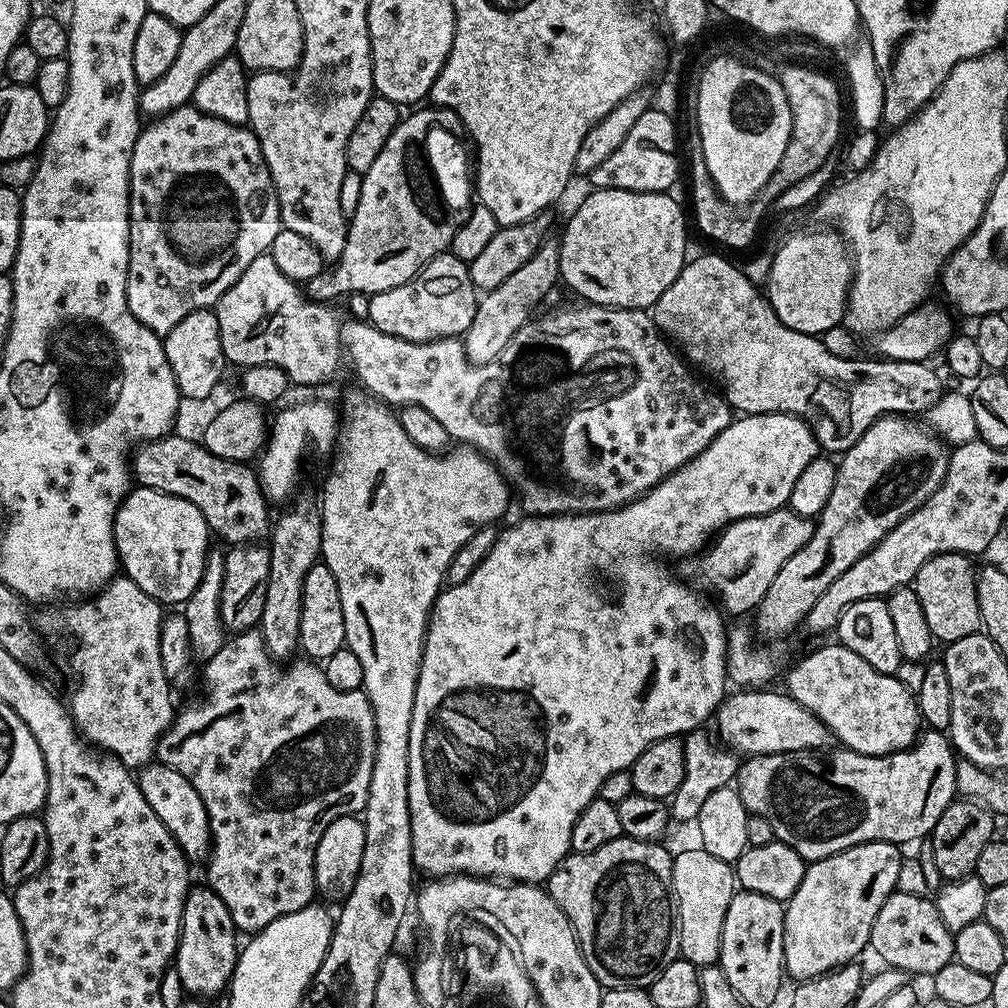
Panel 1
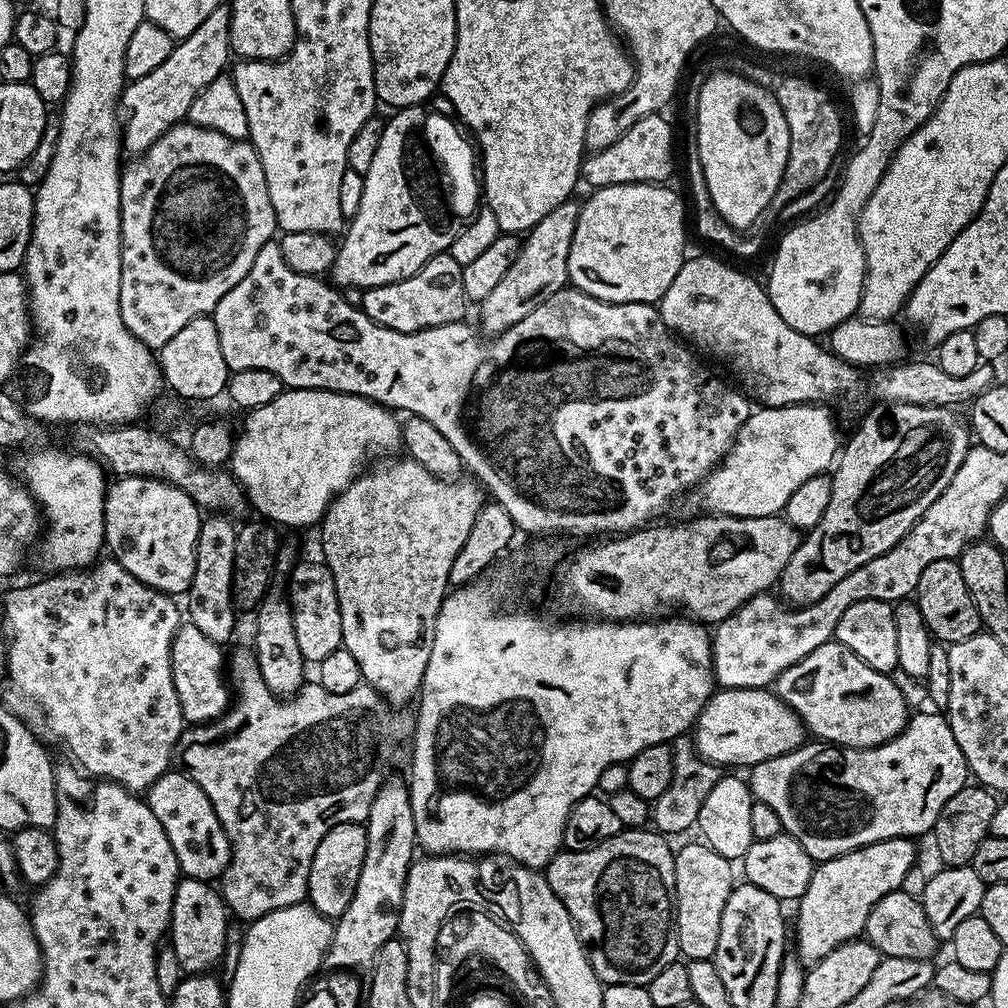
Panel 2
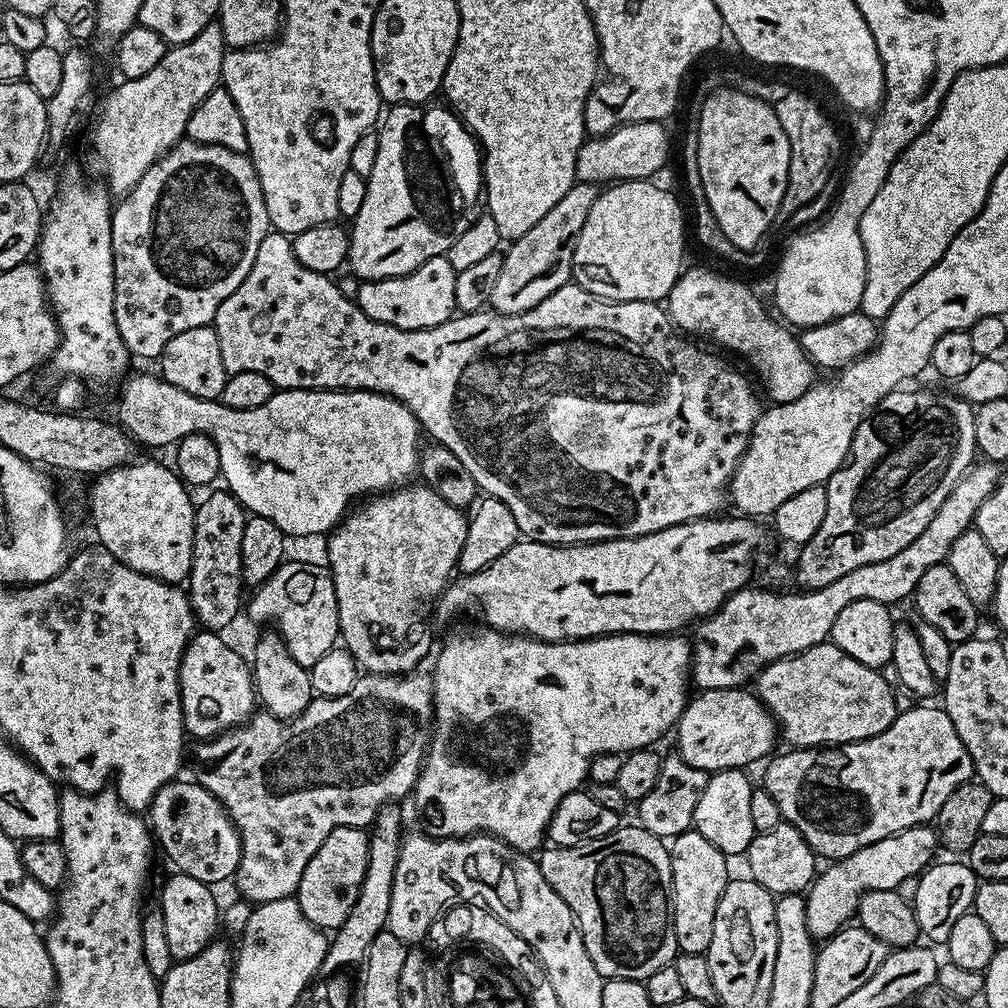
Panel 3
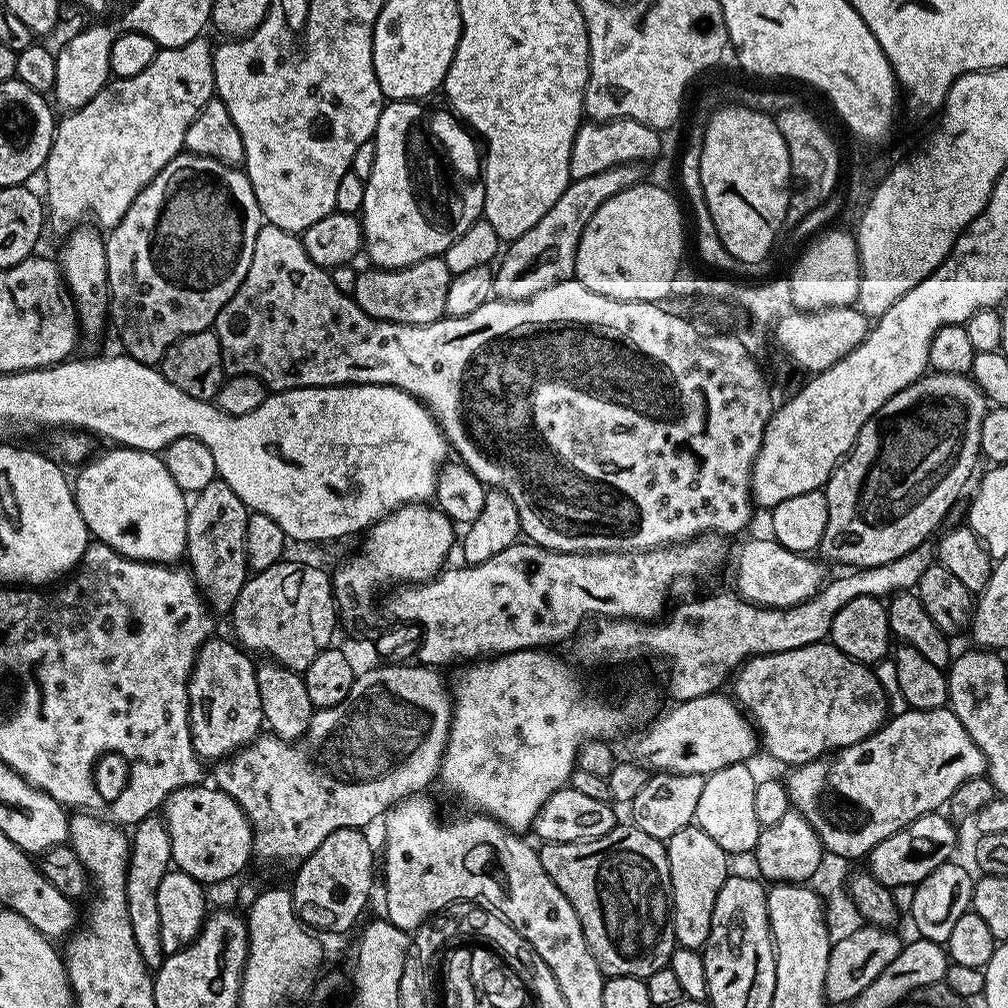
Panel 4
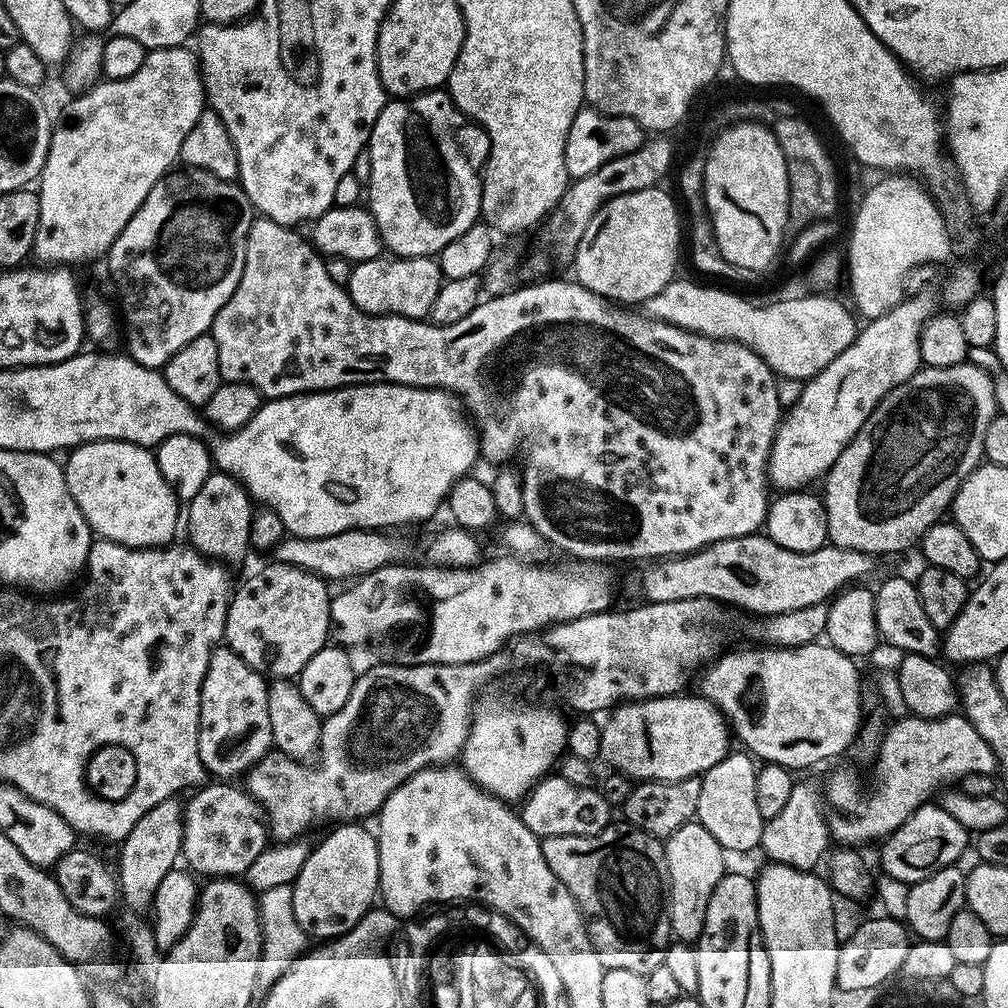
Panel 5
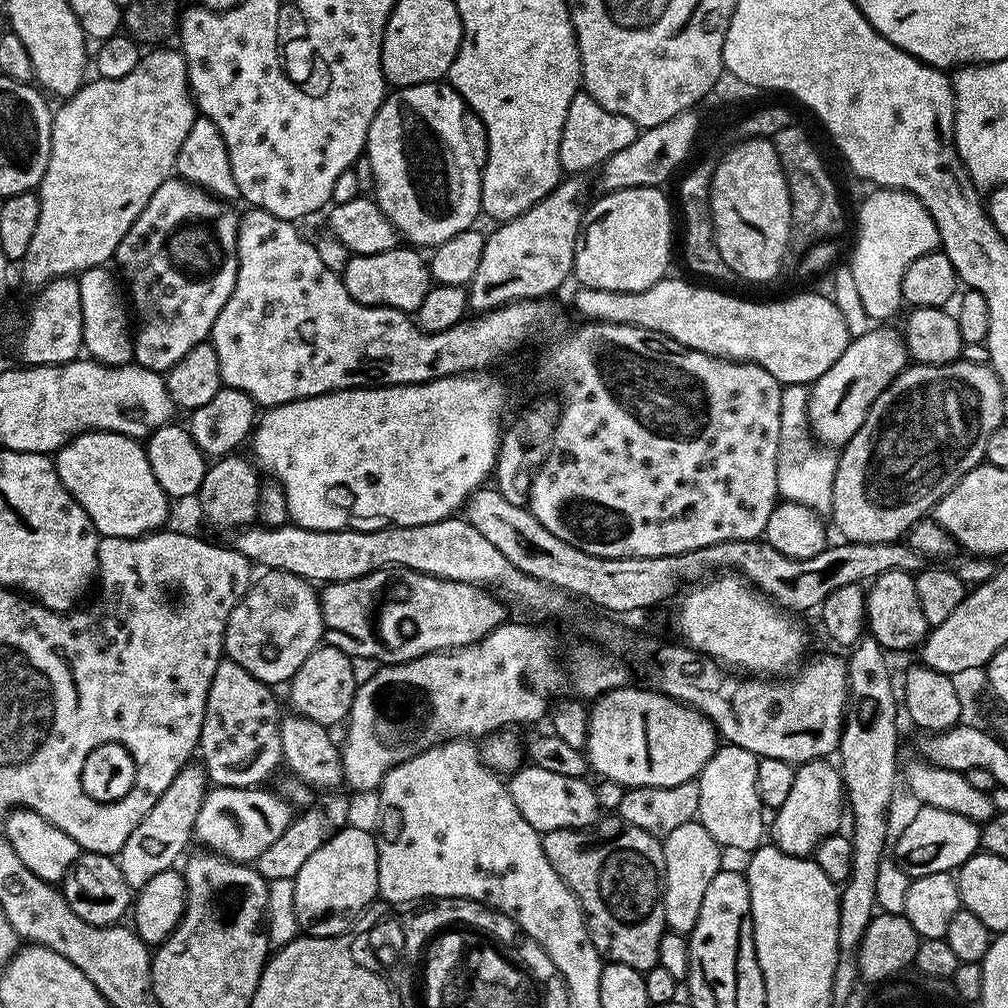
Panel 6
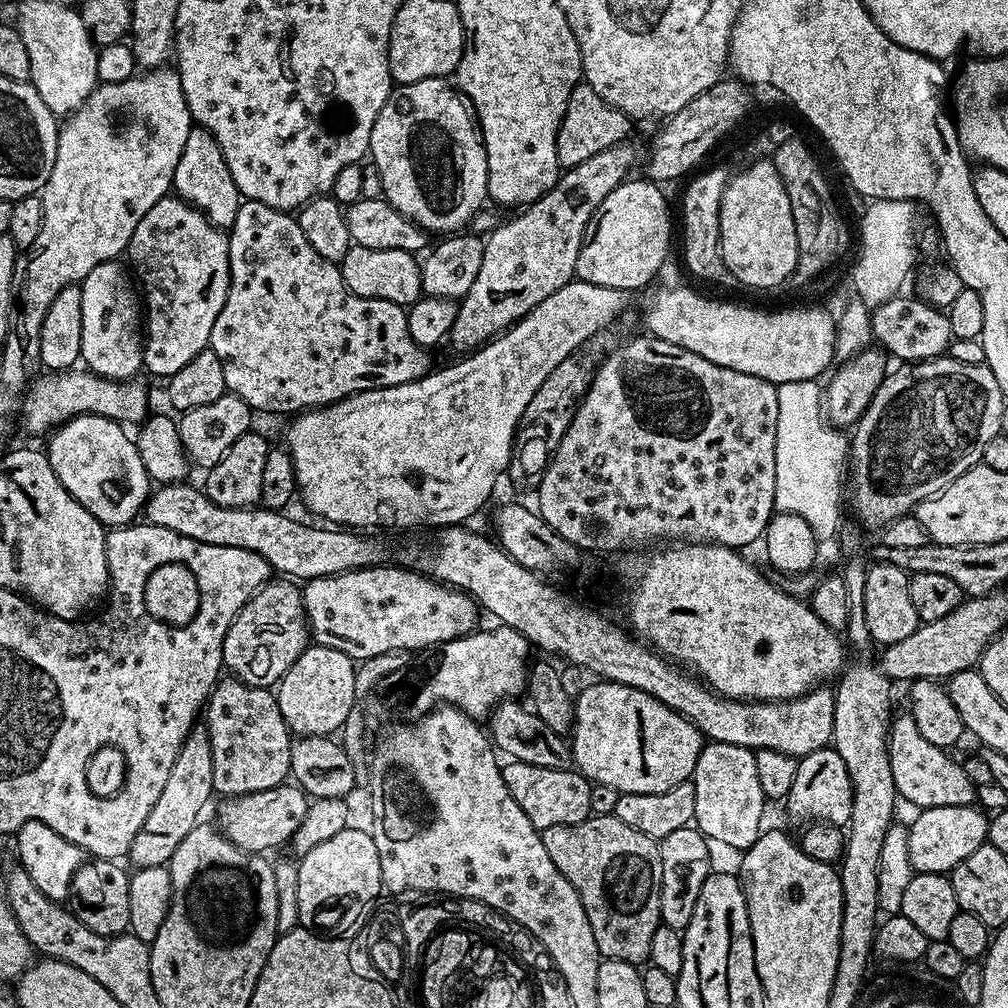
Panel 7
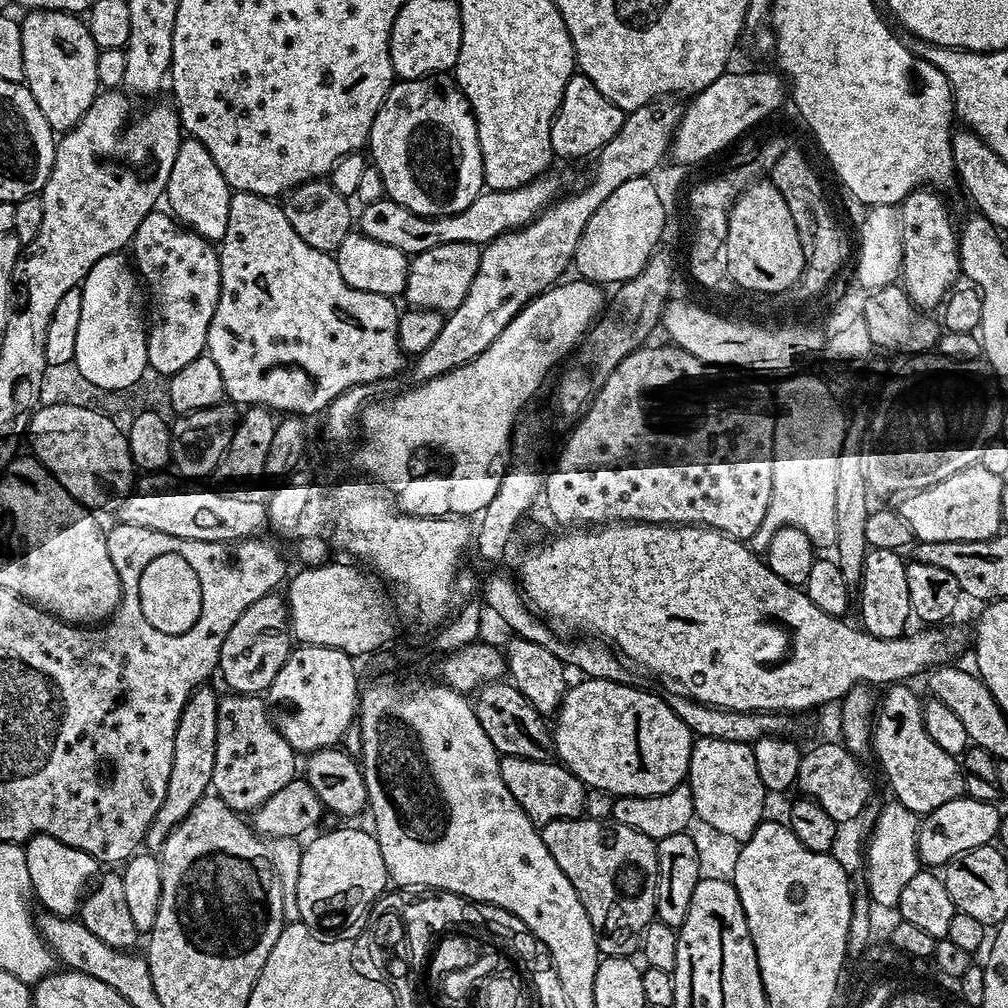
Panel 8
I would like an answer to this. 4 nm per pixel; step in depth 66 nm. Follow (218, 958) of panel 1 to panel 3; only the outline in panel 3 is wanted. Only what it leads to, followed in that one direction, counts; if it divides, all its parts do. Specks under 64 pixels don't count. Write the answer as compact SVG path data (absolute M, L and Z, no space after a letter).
M177 871L164 884L160 892L158 907L166 922L166 939L170 945L173 961L189 960L196 954L202 954L217 939L216 930L221 927L222 908L216 905L216 896L211 887L195 878Z

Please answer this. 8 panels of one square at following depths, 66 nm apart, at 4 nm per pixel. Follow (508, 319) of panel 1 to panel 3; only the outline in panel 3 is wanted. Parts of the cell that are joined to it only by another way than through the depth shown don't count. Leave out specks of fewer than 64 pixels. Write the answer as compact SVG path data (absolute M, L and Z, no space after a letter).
M573 184L546 213L546 218L541 218L535 226L526 230L526 234L522 234L522 238L507 245L508 252L503 253L502 270L498 270L498 282L494 282L491 311L501 316L522 314L538 306L538 302L550 298L554 290L569 284L572 280L574 246L578 246L578 234L582 234L582 226L586 226L586 217L590 215L590 206L594 206L597 195L597 185Z

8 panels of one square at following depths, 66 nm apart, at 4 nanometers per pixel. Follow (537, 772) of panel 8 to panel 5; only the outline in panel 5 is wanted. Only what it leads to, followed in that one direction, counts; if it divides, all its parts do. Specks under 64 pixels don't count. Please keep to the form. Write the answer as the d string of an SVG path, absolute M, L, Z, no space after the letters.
M549 774L543 780L538 781L523 801L522 807L524 807L524 812L522 811L524 824L541 838L546 836L593 836L608 827L614 820L613 805L606 802L606 798L599 790L595 787L573 786L570 782L566 782L566 778L562 778L558 774Z

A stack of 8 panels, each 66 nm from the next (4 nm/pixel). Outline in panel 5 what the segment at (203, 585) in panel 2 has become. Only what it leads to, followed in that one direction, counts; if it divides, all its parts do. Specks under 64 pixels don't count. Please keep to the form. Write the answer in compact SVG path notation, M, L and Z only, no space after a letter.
M213 470L206 478L202 490L186 504L187 543L196 548L209 560L218 560L225 566L240 564L244 555L250 552L250 522L254 501L240 481L229 472Z

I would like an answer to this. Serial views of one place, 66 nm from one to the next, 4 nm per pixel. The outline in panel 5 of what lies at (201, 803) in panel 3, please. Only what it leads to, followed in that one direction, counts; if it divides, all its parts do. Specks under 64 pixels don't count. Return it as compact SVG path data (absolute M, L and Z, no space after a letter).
M228 782L207 783L197 789L189 801L185 803L183 846L181 855L187 867L197 875L206 878L236 878L245 875L246 870L268 846L270 832L267 827L267 816L264 808L253 799L245 789L234 787Z

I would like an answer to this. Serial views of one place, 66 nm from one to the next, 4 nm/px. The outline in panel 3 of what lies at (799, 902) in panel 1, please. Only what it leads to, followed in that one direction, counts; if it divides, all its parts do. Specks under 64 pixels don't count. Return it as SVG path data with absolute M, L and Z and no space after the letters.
M921 826L919 828L907 828L890 838L882 838L878 842L870 842L870 846L862 846L862 850L854 850L845 860L838 860L827 865L828 869L821 871L816 879L812 881L811 888L806 893L806 910L808 911L808 929L812 931L817 941L823 942L835 932L849 923L848 920L857 915L860 899L865 892L872 889L886 890L895 889L903 880L911 876L919 876L929 864L937 859L938 833L935 827Z

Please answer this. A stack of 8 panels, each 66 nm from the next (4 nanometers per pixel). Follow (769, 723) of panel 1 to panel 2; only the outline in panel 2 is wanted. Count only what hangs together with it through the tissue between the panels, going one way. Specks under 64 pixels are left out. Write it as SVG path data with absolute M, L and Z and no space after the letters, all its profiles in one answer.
M720 688L713 691L694 725L696 753L703 760L728 770L748 770L758 762L790 754L805 740L806 729L798 714L768 688Z

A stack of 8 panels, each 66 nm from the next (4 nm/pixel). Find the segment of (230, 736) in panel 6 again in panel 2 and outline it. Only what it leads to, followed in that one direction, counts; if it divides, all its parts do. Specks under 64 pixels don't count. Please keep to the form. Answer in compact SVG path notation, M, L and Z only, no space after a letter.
M191 622L181 623L180 629L174 634L170 646L170 670L174 678L174 690L178 690L178 702L182 706L182 714L189 725L207 724L210 720L216 720L230 707L230 684L226 679L226 652L221 645L216 644L198 626Z

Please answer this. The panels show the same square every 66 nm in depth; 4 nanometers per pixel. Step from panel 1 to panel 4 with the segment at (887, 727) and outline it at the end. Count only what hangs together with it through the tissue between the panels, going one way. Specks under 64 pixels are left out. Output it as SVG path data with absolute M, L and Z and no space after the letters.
M831 642L802 646L798 650L771 652L765 656L751 656L736 669L731 684L731 695L752 721L763 751L765 748L774 759L781 760L787 766L805 764L873 736L889 715L888 697L873 669L851 660Z

